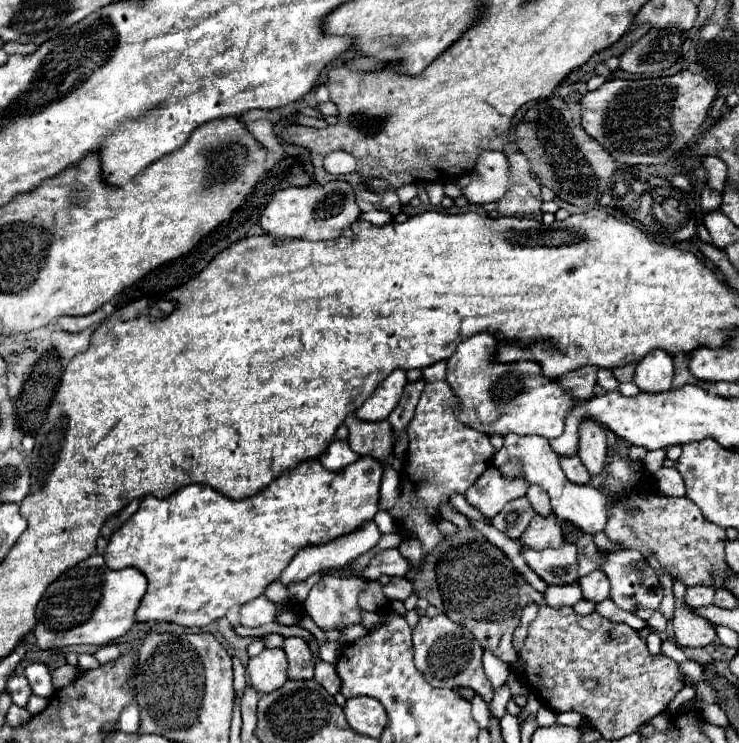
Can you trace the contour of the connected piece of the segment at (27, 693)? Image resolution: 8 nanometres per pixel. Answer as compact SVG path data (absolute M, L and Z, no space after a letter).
M12 676L12 678L8 680L6 690L10 692L12 700L14 700L18 706L26 706L26 704L28 704L28 698L32 696L30 682L28 682L24 676Z

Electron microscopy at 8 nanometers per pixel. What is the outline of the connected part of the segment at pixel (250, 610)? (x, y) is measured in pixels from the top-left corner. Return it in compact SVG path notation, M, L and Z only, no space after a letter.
M260 596L240 608L240 624L248 626L248 628L268 624L274 618L276 618L276 604L270 602L266 596Z

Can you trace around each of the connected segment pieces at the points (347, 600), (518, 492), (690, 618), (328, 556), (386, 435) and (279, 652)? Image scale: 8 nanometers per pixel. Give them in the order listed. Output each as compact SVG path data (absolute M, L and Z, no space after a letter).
M324 576L320 578L320 582L314 584L314 588L310 590L308 598L304 600L302 612L308 614L318 628L326 630L344 630L352 624L360 624L362 618L362 610L358 606L358 596L368 588L368 580L364 580L362 576L352 576L352 578L336 578L336 576Z
M496 466L486 468L486 472L466 490L466 500L480 514L492 520L510 500L516 500L526 494L526 480L504 480Z
M673 580L673 594L675 600L674 610L674 638L678 646L708 646L710 642L714 642L716 638L716 630L712 628L712 624L708 624L708 620L698 618L696 614L692 614L686 604L684 604L684 596L687 587L682 581Z
M368 522L364 528L360 528L360 532L352 532L352 536L340 536L340 540L332 540L332 544L304 548L292 558L288 568L280 574L280 580L284 586L288 586L292 582L302 582L316 572L342 568L348 562L356 560L360 554L374 548L380 536L382 534L376 524Z
M348 416L346 428L350 430L348 444L360 456L372 456L376 460L392 458L392 428L388 420L362 422L354 416Z
M264 648L258 656L250 658L246 666L250 684L260 694L268 694L284 686L284 682L288 680L286 668L288 668L288 660L282 648Z

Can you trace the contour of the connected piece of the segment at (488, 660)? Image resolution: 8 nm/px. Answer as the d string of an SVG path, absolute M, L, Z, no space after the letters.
M484 650L483 652L482 663L485 674L494 688L494 692L497 692L506 682L507 677L511 672L508 664L502 662L499 658L487 650Z

